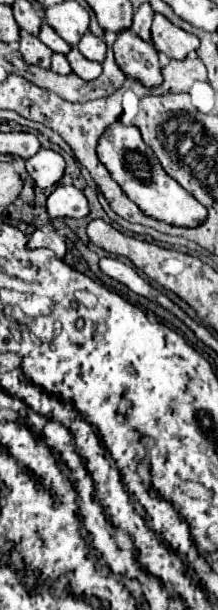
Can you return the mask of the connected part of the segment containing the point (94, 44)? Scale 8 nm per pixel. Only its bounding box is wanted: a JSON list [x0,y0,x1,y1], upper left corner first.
[78,31,106,63]

